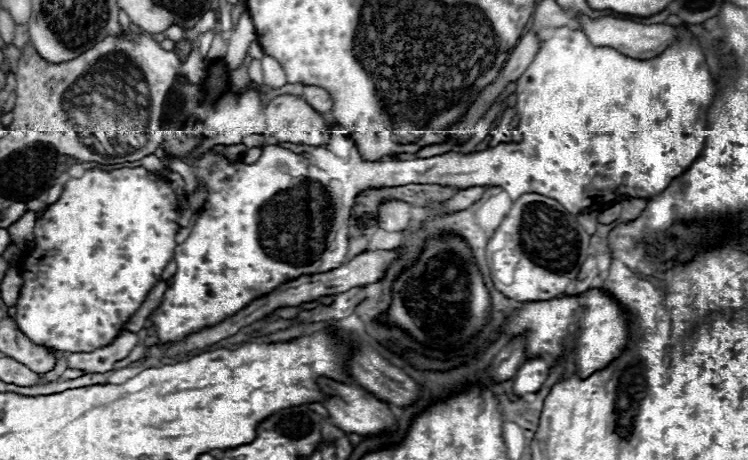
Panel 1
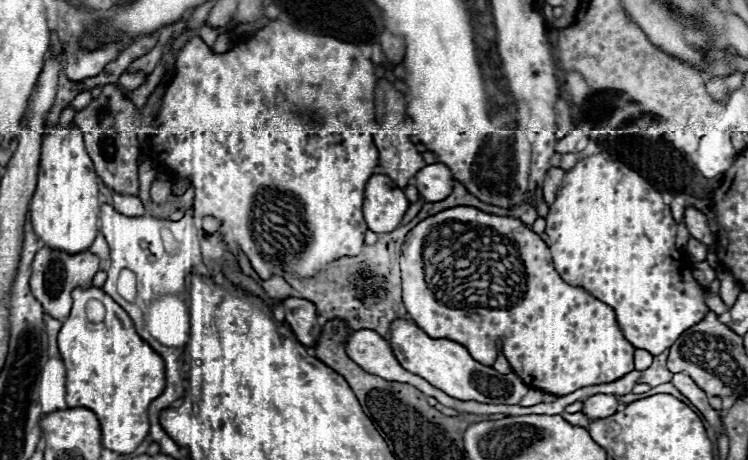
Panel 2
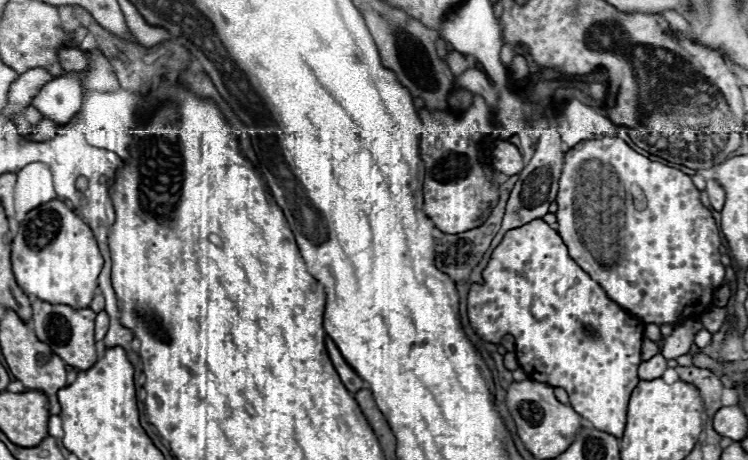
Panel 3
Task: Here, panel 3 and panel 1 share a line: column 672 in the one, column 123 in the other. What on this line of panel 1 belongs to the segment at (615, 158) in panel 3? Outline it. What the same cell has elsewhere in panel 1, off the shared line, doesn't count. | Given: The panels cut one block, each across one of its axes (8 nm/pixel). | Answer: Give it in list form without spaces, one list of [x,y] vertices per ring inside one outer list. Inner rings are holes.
[[[122,168],[122,170],[112,170],[108,174],[100,172],[100,170],[90,170],[84,172],[82,178],[70,178],[64,186],[64,192],[60,196],[58,202],[50,204],[50,208],[46,210],[46,214],[42,218],[36,220],[36,248],[24,258],[24,270],[20,272],[20,276],[24,278],[24,286],[20,290],[20,298],[16,302],[16,324],[18,328],[36,344],[44,344],[44,346],[52,346],[56,350],[64,350],[64,352],[92,352],[100,346],[110,344],[116,334],[122,330],[122,326],[130,320],[130,316],[142,306],[142,302],[146,300],[148,292],[152,290],[152,286],[160,280],[166,264],[172,260],[174,248],[176,248],[176,232],[178,232],[178,196],[168,188],[168,184],[158,176],[148,172],[146,168]]]

